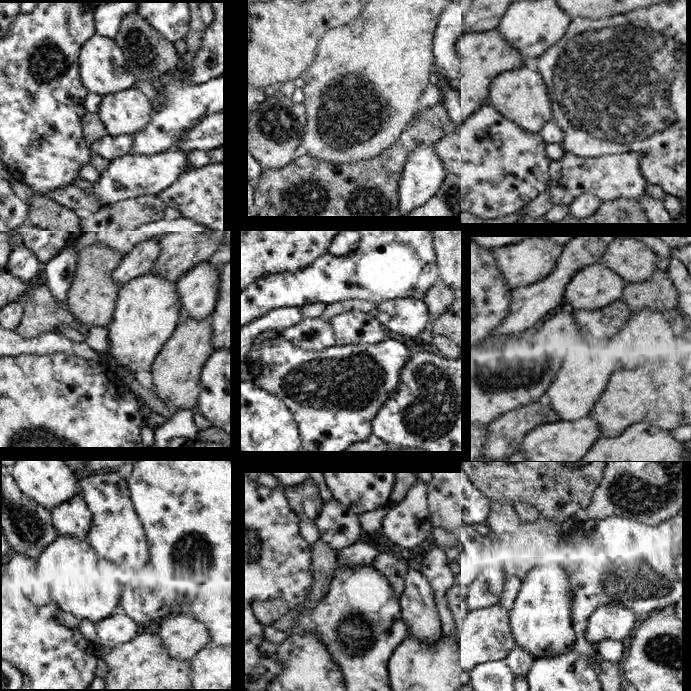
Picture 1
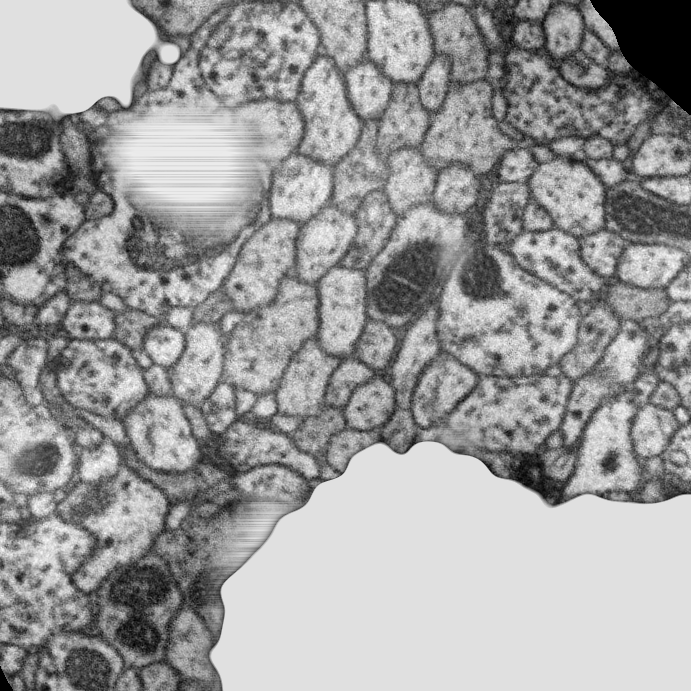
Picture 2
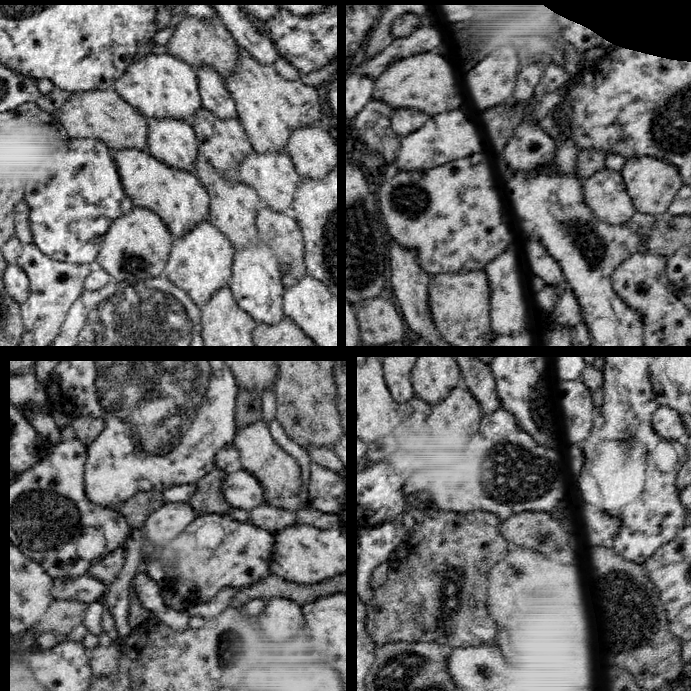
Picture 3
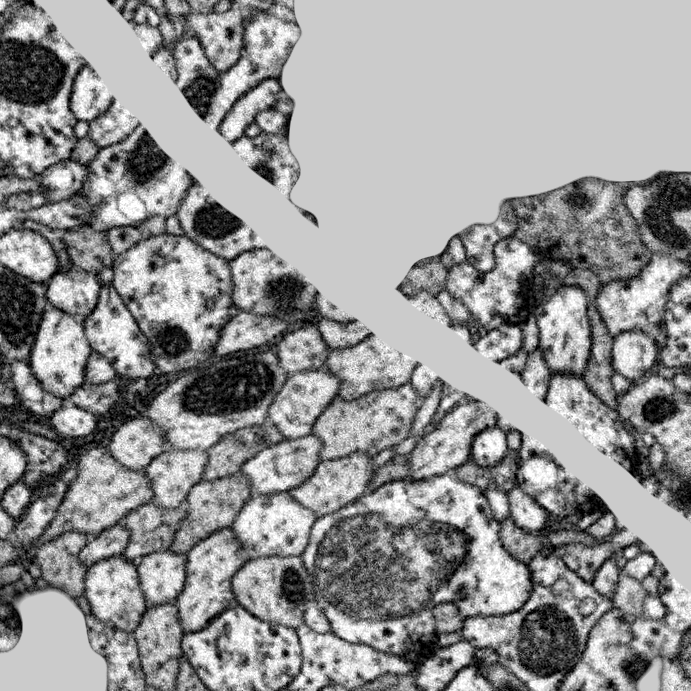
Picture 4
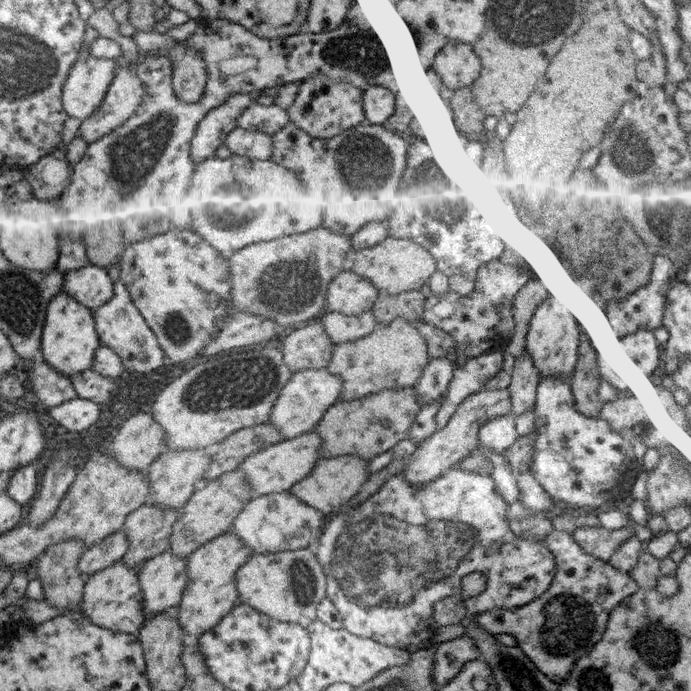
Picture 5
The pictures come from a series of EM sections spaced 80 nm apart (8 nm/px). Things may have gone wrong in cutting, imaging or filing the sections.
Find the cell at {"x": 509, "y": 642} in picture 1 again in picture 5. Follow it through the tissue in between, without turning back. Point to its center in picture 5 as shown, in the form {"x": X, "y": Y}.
{"x": 458, "y": 438}

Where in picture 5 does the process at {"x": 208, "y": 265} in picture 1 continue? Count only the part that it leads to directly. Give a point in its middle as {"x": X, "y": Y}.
{"x": 164, "y": 579}

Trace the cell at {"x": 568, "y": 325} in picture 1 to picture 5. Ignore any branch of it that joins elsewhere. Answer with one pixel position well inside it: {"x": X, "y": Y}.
{"x": 310, "y": 348}

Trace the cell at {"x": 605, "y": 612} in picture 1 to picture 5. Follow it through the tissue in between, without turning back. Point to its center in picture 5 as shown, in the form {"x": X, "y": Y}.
{"x": 638, "y": 356}

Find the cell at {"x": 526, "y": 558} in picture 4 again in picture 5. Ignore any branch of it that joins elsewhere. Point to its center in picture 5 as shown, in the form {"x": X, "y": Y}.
{"x": 529, "y": 526}

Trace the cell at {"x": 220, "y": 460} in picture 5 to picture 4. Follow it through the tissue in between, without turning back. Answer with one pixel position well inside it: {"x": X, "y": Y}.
{"x": 226, "y": 459}

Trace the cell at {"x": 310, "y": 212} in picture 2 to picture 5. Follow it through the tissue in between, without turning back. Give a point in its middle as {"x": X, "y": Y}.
{"x": 277, "y": 523}

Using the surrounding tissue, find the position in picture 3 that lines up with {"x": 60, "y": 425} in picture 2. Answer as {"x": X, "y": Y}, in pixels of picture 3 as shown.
{"x": 217, "y": 617}

